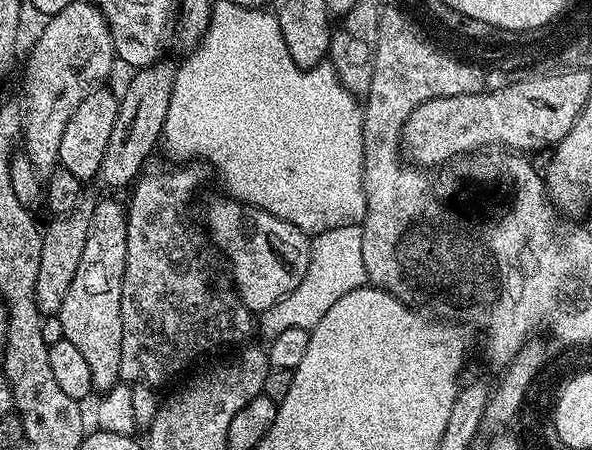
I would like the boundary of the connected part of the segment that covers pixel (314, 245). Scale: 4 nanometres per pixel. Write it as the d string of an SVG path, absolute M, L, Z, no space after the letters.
M362 225L320 229L319 233L311 238L309 268L305 268L305 276L301 280L301 284L297 284L297 288L293 288L293 292L289 292L284 298L277 300L277 304L273 304L268 310L264 310L258 315L258 333L260 335L263 333L264 339L270 340L281 336L281 332L285 332L288 328L312 330L314 326L321 324L321 316L325 316L325 312L329 312L329 308L333 308L333 304L337 304L337 300L341 300L341 296L349 296L349 292L368 285L365 260L361 253L362 239Z

